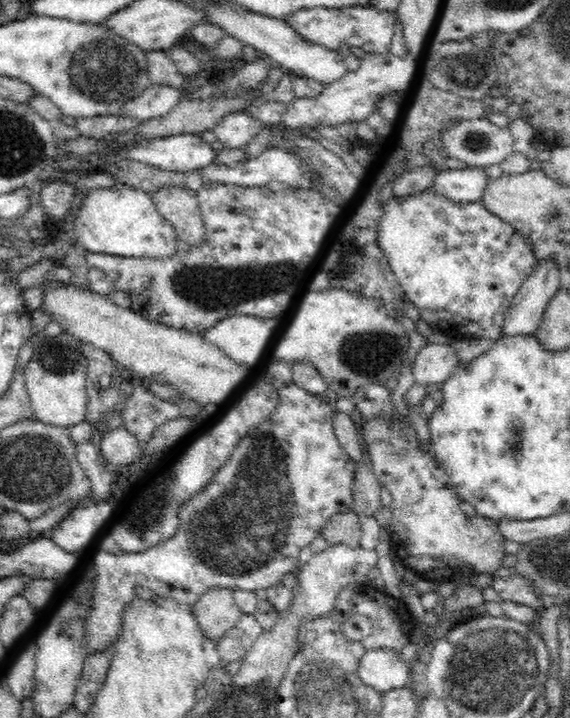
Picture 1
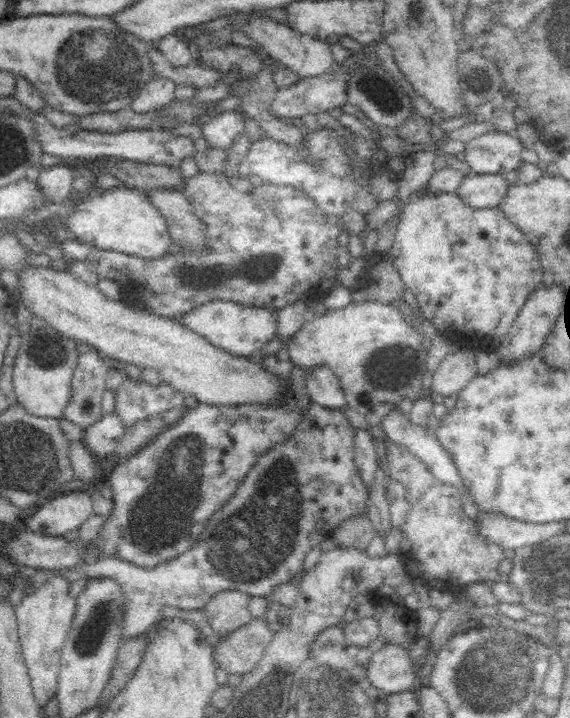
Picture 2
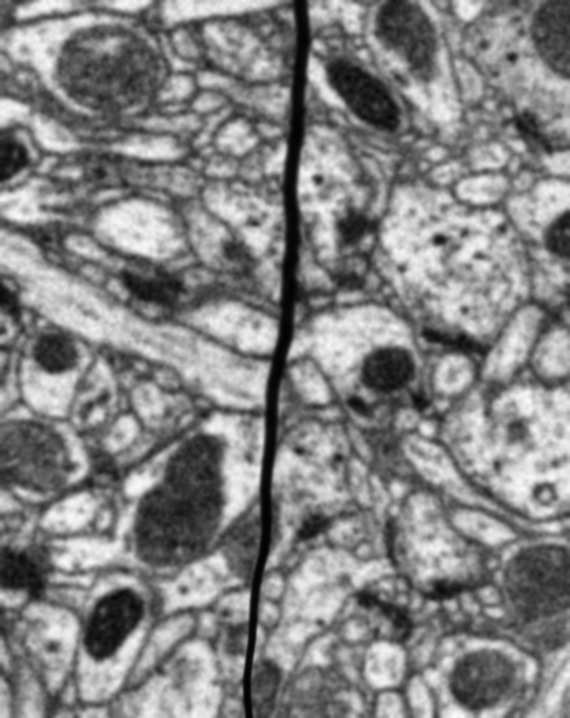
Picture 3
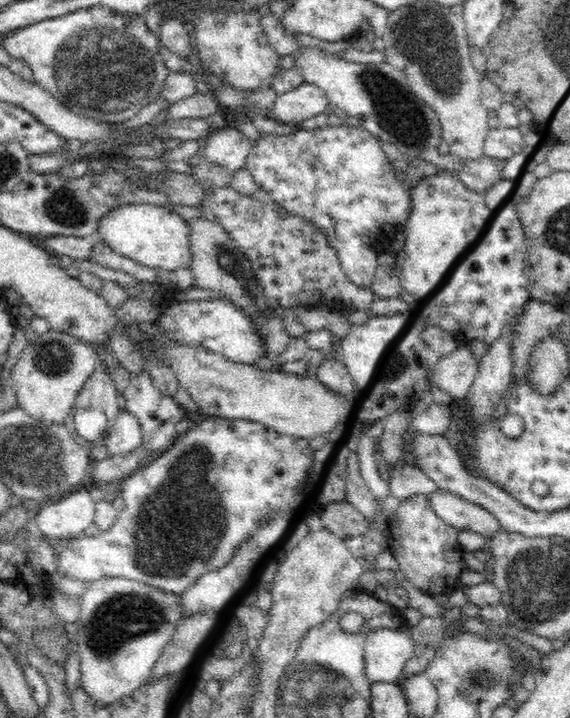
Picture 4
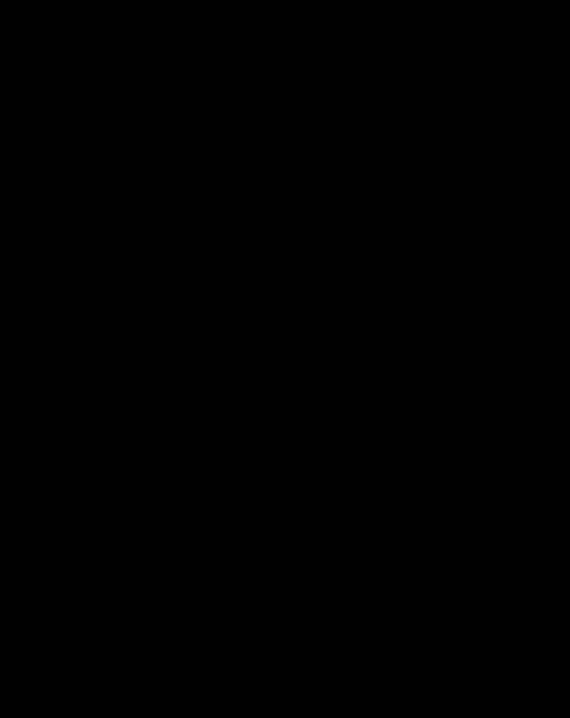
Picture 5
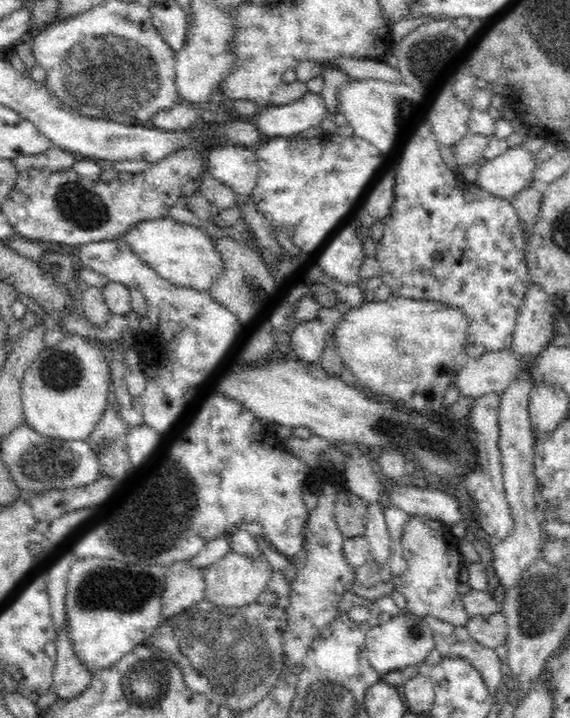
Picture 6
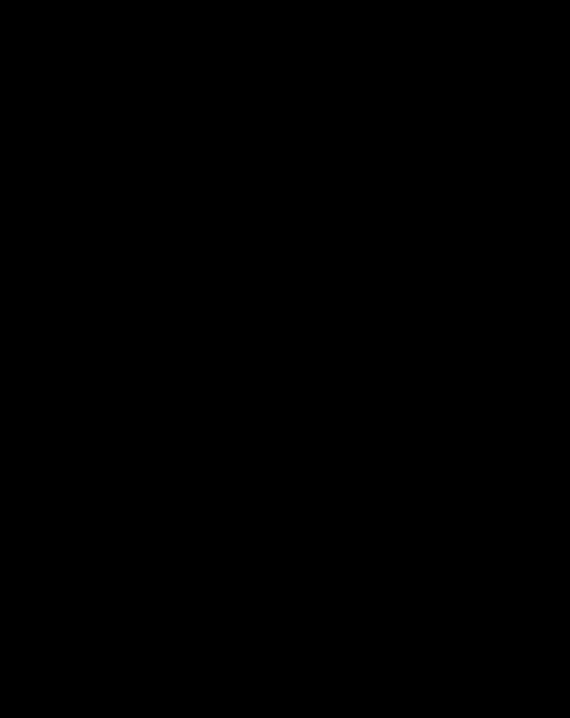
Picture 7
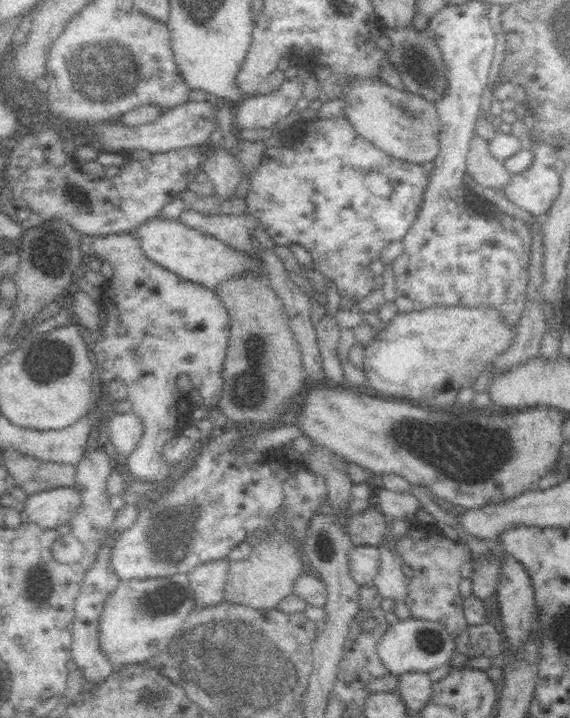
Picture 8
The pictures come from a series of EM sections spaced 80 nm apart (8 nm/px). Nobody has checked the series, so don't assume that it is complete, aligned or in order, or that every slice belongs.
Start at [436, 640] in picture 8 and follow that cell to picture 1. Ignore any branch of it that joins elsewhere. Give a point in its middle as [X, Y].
[383, 670]

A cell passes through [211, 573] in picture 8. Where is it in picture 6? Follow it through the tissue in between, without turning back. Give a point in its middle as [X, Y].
[186, 584]

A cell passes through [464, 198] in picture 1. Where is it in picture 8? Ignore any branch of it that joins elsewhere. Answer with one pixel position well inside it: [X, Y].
[536, 191]

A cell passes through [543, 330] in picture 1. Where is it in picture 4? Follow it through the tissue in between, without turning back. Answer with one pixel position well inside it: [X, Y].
[549, 367]

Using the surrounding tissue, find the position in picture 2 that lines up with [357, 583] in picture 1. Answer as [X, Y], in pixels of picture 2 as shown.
[364, 588]

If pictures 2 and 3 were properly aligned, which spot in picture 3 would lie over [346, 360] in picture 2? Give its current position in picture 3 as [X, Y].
[331, 359]

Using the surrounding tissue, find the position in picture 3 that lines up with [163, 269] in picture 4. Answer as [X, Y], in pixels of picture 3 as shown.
[167, 265]

